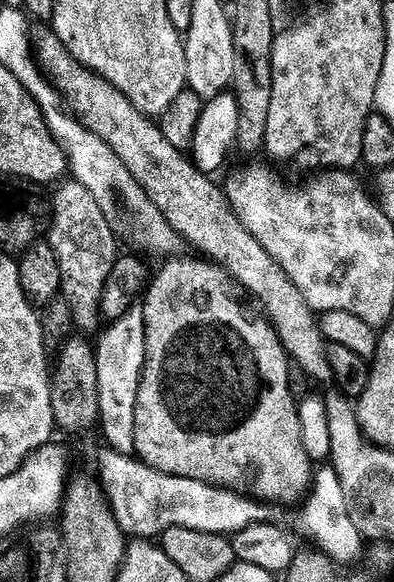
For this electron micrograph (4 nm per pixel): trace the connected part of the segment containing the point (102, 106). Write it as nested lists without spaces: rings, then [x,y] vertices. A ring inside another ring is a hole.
[[[45,31],[34,41],[34,56],[53,88],[60,93],[67,112],[80,121],[98,139],[102,139],[126,163],[126,171],[150,195],[158,211],[174,227],[176,234],[198,249],[209,262],[223,269],[229,278],[249,289],[268,308],[267,320],[271,322],[283,345],[292,345],[289,358],[296,365],[302,361],[320,361],[320,344],[325,342],[324,332],[318,324],[317,314],[306,303],[298,287],[282,271],[264,245],[246,231],[236,218],[227,192],[215,185],[213,178],[203,173],[183,152],[169,143],[155,120],[149,119],[134,103],[126,99],[106,79],[78,63],[64,50],[55,33]]]

